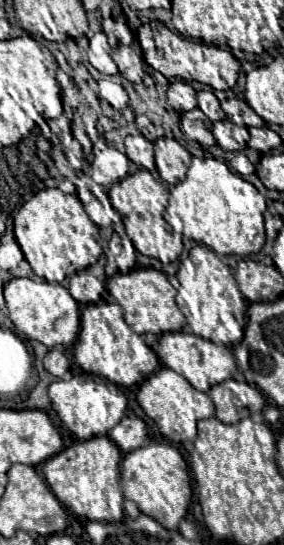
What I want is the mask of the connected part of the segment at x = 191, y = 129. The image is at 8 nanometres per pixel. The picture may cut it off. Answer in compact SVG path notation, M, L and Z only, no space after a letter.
M191 109L181 113L181 131L193 139L199 141L203 147L211 147L215 145L215 137L211 133L213 123L205 117L205 113L201 109Z

